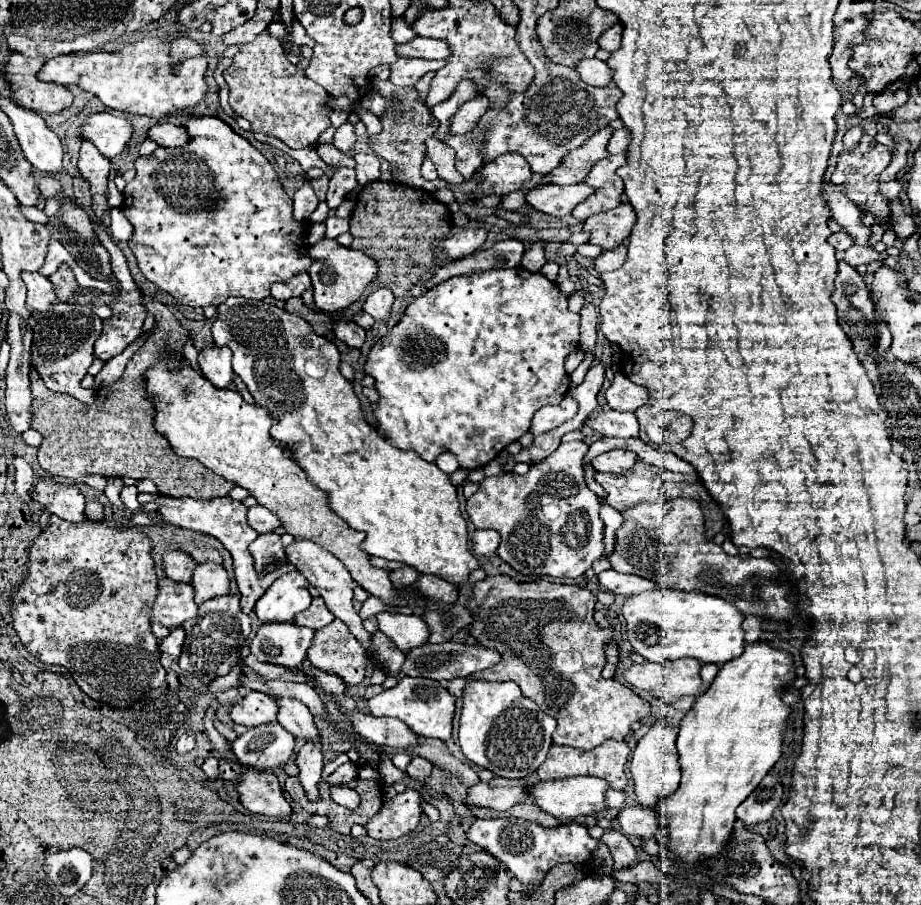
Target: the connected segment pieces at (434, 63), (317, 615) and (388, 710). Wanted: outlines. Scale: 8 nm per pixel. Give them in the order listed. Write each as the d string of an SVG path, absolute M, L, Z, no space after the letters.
M397 55L397 61L391 63L391 83L399 87L415 87L415 83L427 71L437 71L447 65L447 60L403 59Z
M315 597L311 601L311 607L307 607L305 611L301 611L297 617L295 617L295 623L297 625L303 625L303 627L311 627L311 629L321 629L325 627L327 623L331 623L335 617L333 613L327 609L327 605L323 603L323 597Z
M401 677L395 687L385 689L369 701L369 711L377 717L385 715L401 719L403 723L407 723L407 727L411 727L411 731L415 731L421 737L447 741L452 736L455 697L437 681L423 677Z

